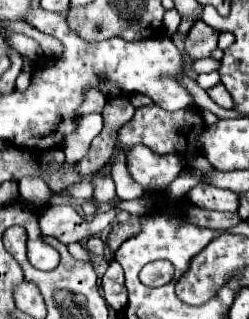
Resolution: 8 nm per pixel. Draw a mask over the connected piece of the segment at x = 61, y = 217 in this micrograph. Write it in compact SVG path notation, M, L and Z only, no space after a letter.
M49 205L45 211L41 211L39 227L41 227L43 235L57 237L61 243L67 245L73 241L81 241L83 237L95 235L95 233L103 231L105 227L117 223L119 211L121 209L117 205L113 205L109 211L97 213L95 219L89 223L83 217L79 217L71 205Z

